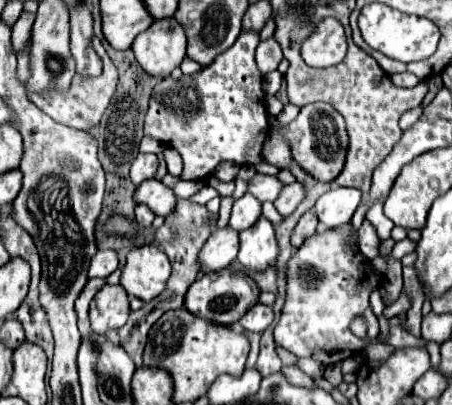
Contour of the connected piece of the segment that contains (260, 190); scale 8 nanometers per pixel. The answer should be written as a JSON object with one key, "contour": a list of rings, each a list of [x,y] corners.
{"contour":[[[256,173],[248,181],[248,193],[252,193],[258,201],[276,201],[282,187],[284,185],[276,177],[262,175],[262,173]]]}

